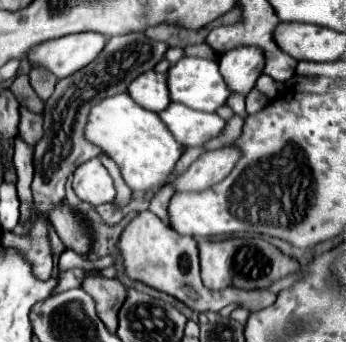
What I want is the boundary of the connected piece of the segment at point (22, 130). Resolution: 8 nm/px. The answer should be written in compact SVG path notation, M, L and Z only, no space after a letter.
M20 105L20 123L18 123L18 137L28 143L28 145L36 145L36 141L40 141L42 137L42 115L36 115L32 111L28 111L24 105Z

